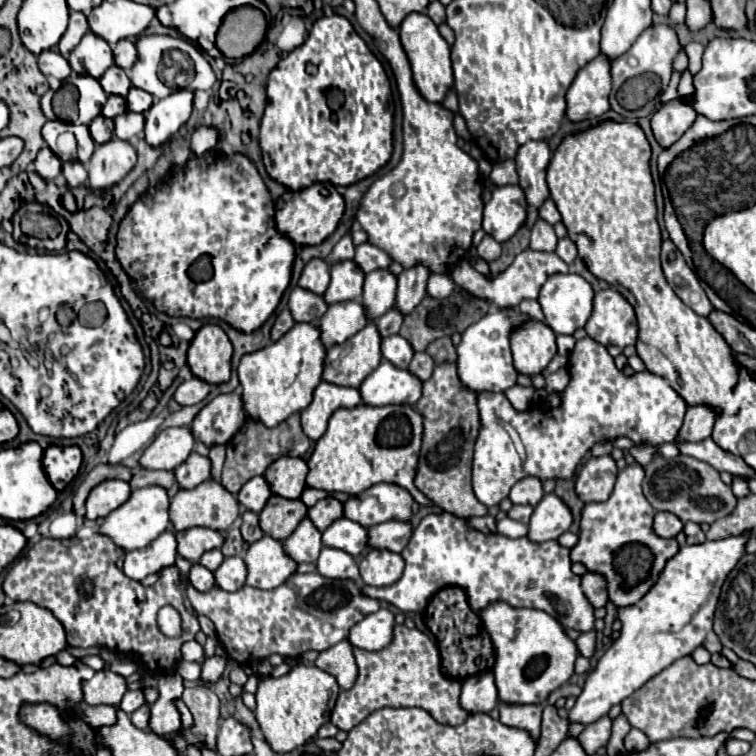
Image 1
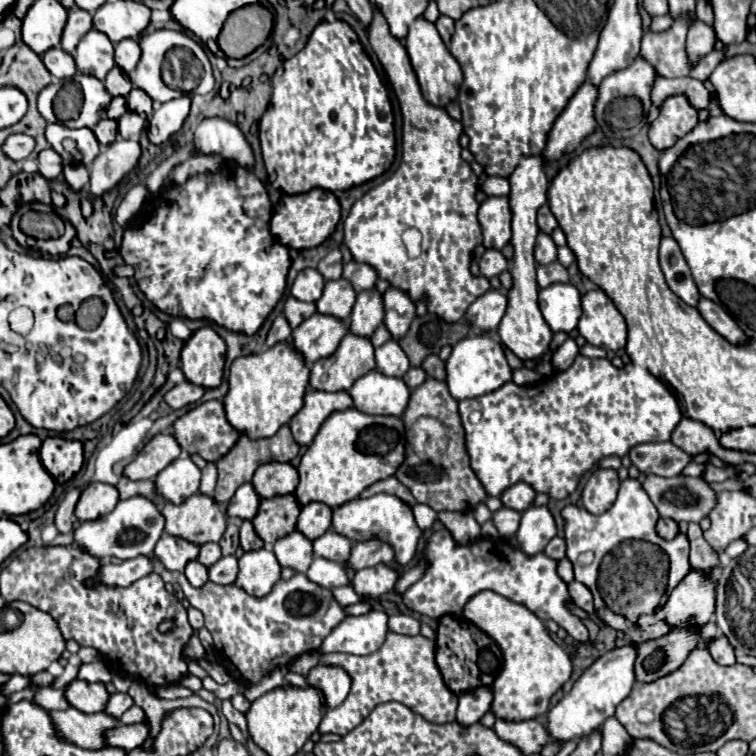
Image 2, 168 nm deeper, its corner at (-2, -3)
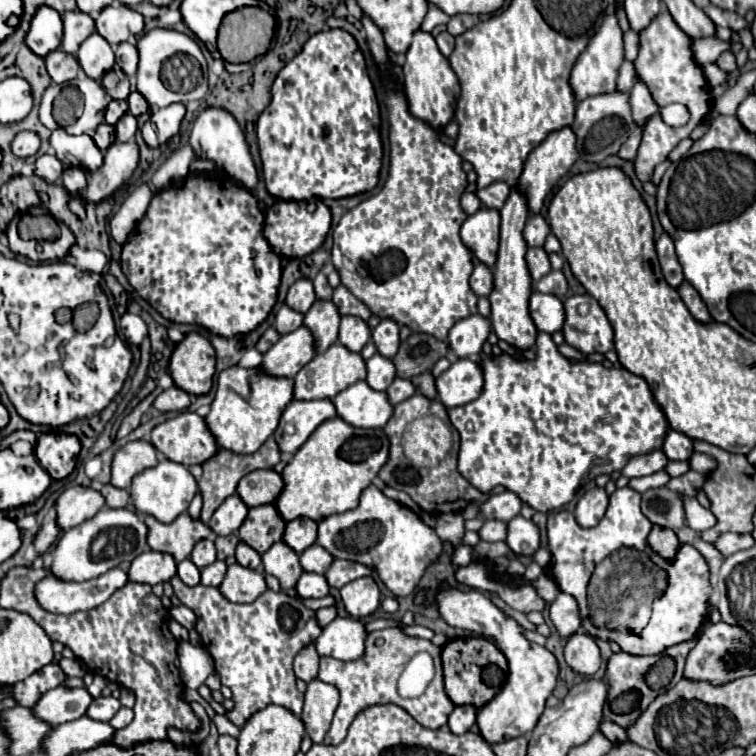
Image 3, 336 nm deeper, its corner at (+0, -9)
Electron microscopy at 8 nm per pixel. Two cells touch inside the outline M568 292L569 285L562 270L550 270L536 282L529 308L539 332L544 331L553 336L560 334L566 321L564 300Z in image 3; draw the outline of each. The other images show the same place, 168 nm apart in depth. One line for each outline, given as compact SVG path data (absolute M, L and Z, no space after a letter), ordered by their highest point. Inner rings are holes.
M550 270L547 275L536 282L534 289L540 293L549 293L549 295L556 295L565 300L568 297L569 285L562 270Z
M533 290L529 301L530 315L539 332L560 334L566 321L564 300L556 295Z

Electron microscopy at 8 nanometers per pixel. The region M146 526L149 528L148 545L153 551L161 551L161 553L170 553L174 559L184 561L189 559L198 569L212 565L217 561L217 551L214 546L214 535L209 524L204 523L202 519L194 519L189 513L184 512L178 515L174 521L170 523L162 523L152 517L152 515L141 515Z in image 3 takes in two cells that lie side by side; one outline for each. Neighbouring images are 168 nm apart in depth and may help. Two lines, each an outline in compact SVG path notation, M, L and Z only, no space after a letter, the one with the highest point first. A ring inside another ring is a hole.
M187 512L181 513L181 515L178 515L178 517L170 523L162 523L152 517L152 515L141 515L141 519L143 519L144 523L146 523L146 526L149 528L147 541L151 550L161 551L161 553L170 553L177 562L189 559L192 550L194 550L194 546L202 542L203 539L208 539L208 537L213 535L209 524L204 523L200 518L194 519L190 517Z
M214 535L208 537L208 539L203 539L194 546L194 550L189 558L191 563L194 563L195 567L198 569L212 565L214 561L217 561L217 551L214 546Z

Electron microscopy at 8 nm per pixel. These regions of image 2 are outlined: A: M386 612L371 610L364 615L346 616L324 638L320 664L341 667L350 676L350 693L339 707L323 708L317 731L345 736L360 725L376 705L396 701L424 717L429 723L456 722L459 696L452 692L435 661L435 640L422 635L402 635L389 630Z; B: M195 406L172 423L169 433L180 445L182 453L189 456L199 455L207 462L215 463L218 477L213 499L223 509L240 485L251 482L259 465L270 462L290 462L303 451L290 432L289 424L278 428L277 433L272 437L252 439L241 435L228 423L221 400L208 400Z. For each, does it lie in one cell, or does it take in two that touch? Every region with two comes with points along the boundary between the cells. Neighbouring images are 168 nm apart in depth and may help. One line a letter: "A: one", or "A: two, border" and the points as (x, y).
A: two, border (389, 630), (379, 647), (368, 654), (359, 655), (338, 651), (327, 653)
B: two, border (241, 435), (228, 450), (214, 462)

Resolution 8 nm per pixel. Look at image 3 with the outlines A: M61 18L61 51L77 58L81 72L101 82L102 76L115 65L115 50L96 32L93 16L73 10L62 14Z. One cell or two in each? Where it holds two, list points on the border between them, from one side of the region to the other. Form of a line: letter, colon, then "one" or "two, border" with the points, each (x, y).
A: two, border (95, 32), (79, 46), (76, 54), (77, 57)

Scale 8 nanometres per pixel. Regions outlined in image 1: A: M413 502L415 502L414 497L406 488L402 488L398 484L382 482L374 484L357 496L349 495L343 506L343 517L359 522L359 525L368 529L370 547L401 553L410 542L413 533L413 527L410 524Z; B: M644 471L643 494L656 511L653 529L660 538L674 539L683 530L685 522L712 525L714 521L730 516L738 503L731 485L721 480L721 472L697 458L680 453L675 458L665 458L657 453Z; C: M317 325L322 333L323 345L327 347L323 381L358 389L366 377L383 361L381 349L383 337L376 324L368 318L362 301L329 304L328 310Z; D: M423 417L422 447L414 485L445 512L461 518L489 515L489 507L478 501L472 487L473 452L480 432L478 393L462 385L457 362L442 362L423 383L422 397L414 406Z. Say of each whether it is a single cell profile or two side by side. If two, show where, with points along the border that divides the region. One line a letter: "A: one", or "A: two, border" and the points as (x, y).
A: two, border (409, 521), (393, 518), (370, 525), (367, 528)
B: two, border (656, 511), (670, 511), (684, 523)
C: two, border (370, 320), (342, 343), (337, 343), (327, 348)
D: one

